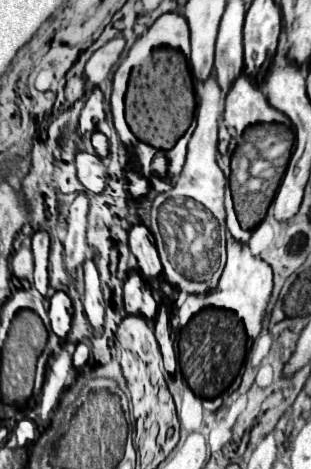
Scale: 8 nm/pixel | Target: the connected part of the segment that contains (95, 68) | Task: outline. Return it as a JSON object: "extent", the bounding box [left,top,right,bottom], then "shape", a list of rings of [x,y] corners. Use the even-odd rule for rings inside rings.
{"extent":[86,35,124,87],"shape":[[[118,35],[116,39],[108,41],[104,47],[100,47],[86,63],[86,83],[92,87],[100,87],[102,81],[108,77],[112,65],[118,61],[122,49],[124,49],[124,39]]]}

